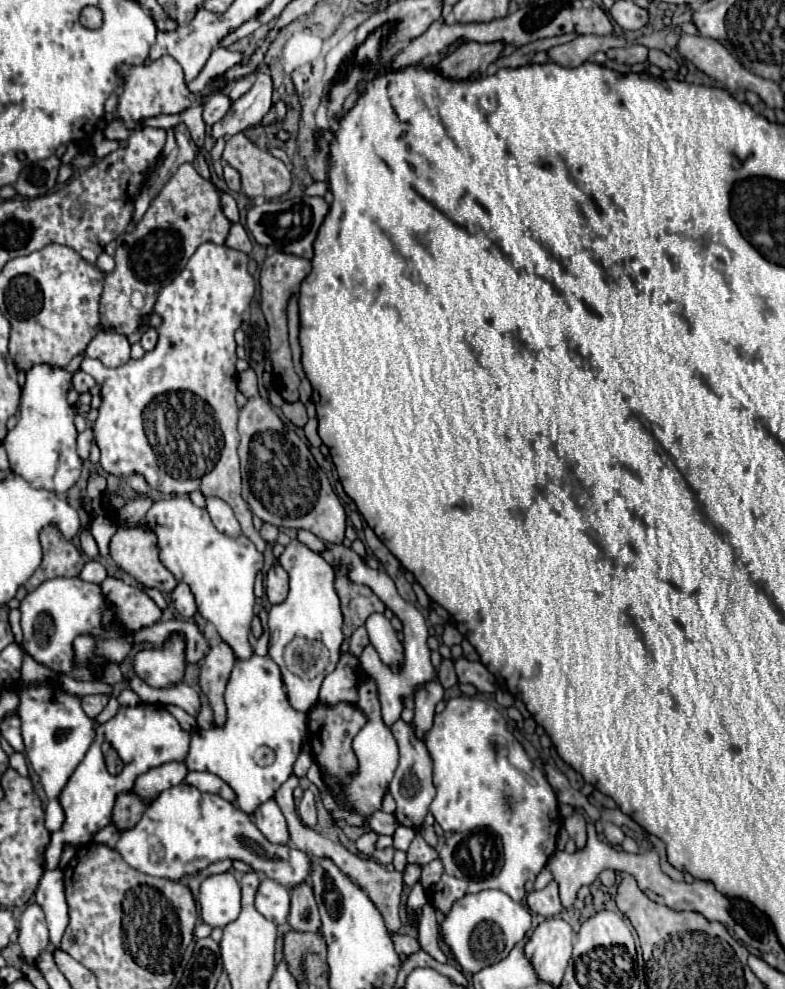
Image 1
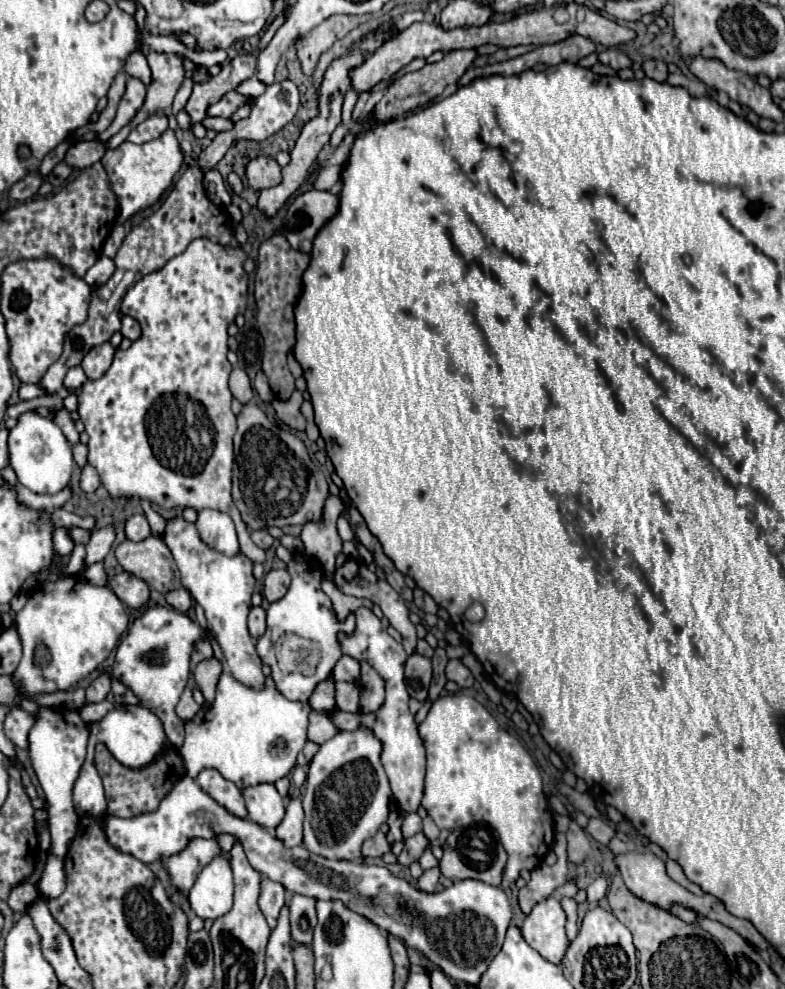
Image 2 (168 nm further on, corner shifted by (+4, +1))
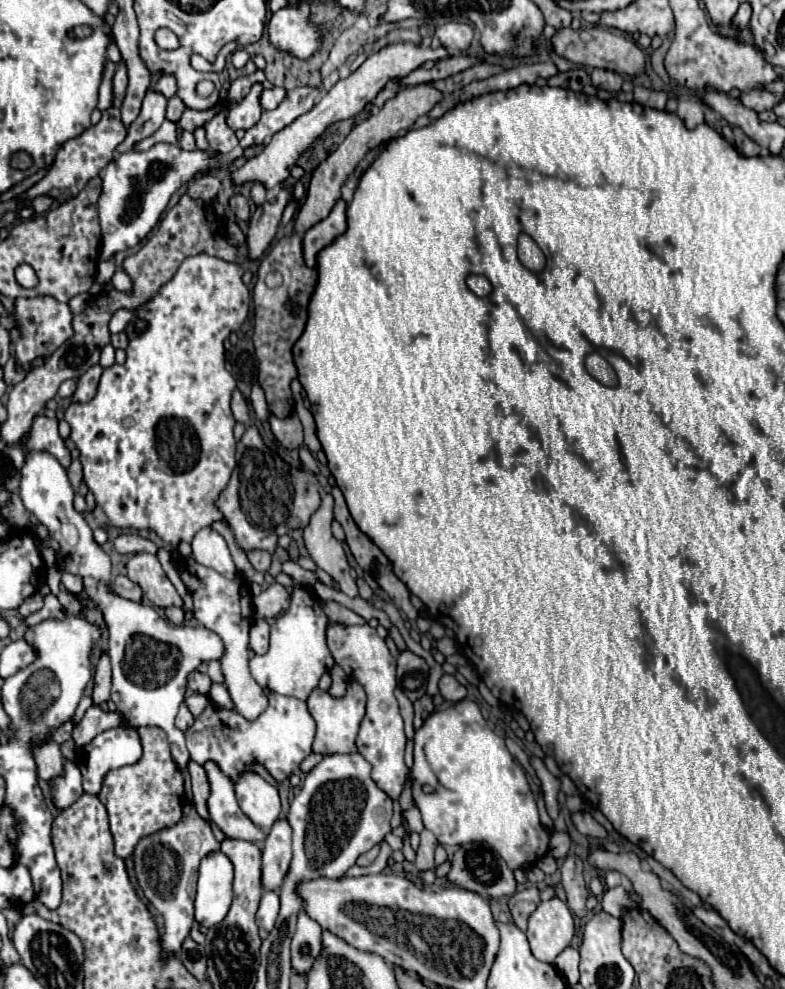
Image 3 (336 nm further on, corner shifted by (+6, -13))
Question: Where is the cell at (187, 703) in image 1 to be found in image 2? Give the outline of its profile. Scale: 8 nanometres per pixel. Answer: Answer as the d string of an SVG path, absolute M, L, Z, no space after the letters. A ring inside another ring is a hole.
M186 687L184 693L182 693L182 697L180 697L180 701L178 701L178 705L176 705L176 715L178 715L180 719L188 721L188 719L192 719L198 711L200 711L200 705L192 699L192 691Z

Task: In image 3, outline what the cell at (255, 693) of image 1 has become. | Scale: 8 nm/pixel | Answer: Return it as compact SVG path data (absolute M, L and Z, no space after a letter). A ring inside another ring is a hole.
M270 693L268 709L252 723L246 721L236 711L218 709L210 703L204 709L204 713L196 717L194 725L186 731L186 745L192 761L204 765L206 761L212 759L218 763L222 773L226 773L232 781L242 771L248 771L248 765L252 761L258 761L280 783L294 773L296 763L302 763L302 759L312 753L314 733L316 733L316 723L306 707L306 701ZM210 723L218 723L218 725L210 725Z

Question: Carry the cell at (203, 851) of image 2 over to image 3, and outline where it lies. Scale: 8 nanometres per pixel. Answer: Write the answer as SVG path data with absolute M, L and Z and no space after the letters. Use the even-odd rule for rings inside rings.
M192 803L182 805L182 817L178 823L146 835L136 843L132 859L138 885L144 891L146 899L164 917L164 935L160 937L164 957L176 955L182 941L190 935L194 921L194 881L198 877L198 865L202 857L218 849L220 843L216 841L210 823L196 813L196 807Z

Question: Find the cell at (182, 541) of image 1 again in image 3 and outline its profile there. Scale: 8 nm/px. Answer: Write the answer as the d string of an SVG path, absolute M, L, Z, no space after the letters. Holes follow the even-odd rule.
M186 559L178 561L178 573L194 599L194 617L204 627L218 633L226 645L226 651L224 651L224 657L220 659L220 663L222 663L226 687L234 701L236 711L242 717L246 717L248 721L258 719L258 715L264 713L268 707L268 697L264 695L262 687L258 687L258 683L252 679L250 669L248 669L246 641L248 641L248 631L250 631L250 623L252 623L252 597L250 597L250 591L246 589L246 583L242 579L228 581L226 577L218 575L218 571L212 571L208 567L202 567L202 565L186 561Z

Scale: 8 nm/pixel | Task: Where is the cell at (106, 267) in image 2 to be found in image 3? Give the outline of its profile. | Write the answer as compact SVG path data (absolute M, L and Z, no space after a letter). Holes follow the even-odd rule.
M118 269L112 277L112 285L114 289L122 291L122 293L132 293L132 279L128 277L128 273L124 269Z

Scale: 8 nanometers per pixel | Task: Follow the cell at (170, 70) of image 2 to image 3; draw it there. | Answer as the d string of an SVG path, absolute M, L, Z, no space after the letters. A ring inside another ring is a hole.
M152 91L146 93L140 115L132 121L128 129L128 137L124 139L124 143L116 147L116 151L118 153L130 151L136 143L150 137L162 125L164 119L166 119L166 97L160 93L152 93Z

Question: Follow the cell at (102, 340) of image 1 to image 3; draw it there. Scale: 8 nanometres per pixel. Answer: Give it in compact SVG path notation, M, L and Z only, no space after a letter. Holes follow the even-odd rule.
M94 365L90 367L80 379L78 379L78 387L72 395L72 401L76 403L88 403L90 399L94 399L96 395L96 389L98 389L98 379L102 375L102 367L100 365Z

